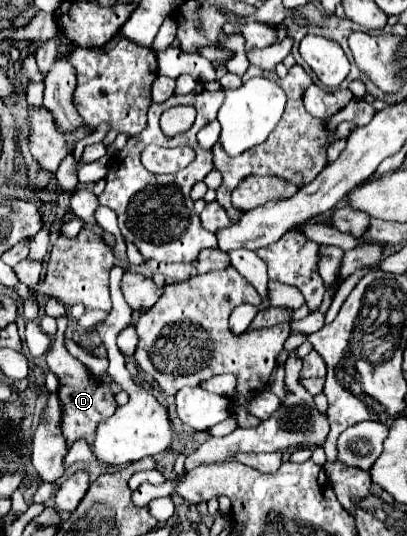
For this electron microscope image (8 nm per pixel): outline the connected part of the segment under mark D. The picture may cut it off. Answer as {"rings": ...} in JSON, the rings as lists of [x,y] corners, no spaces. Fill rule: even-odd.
{"rings":[[[55,335],[49,351],[45,353],[45,361],[47,361],[49,371],[53,371],[59,377],[59,401],[61,401],[63,413],[65,413],[61,427],[67,437],[67,445],[71,445],[75,439],[87,439],[87,443],[93,443],[97,423],[111,417],[117,407],[111,389],[105,383],[97,381],[79,359],[71,357],[67,353],[61,335]]]}

